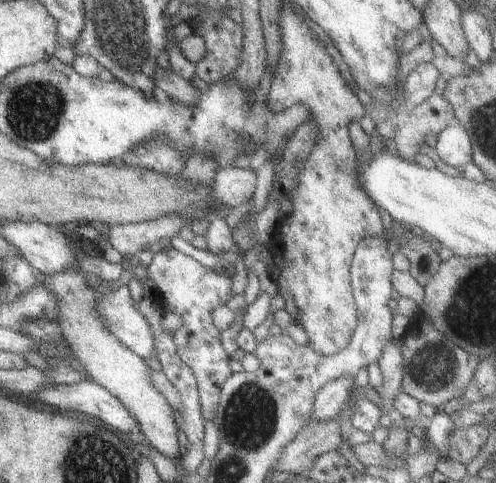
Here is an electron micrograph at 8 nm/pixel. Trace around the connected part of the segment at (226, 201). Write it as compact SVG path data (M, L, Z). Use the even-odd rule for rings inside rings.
M220 167L211 185L211 208L213 202L223 206L239 206L253 196L255 172L251 169Z

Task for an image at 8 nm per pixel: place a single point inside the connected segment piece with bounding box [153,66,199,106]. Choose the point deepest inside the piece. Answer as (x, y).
(173, 85)

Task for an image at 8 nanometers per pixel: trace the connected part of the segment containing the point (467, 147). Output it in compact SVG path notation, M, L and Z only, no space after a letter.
M459 124L443 128L433 146L439 165L450 172L463 169L471 161L472 150L467 130Z

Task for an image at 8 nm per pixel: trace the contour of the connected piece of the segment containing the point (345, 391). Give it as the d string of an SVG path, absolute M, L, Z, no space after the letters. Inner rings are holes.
M355 376L353 378L337 378L337 380L331 380L325 386L321 386L321 390L315 395L309 419L313 422L315 420L327 422L333 416L337 416L339 411L344 408L354 379Z

